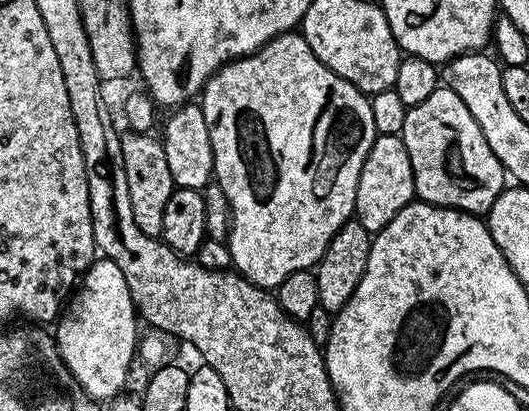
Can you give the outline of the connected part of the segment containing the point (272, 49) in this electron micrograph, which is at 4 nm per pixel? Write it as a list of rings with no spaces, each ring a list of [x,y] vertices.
[[[288,32],[279,34],[269,40],[259,50],[244,58],[235,58],[227,62],[221,69],[203,85],[201,91],[201,105],[205,124],[209,124],[209,140],[215,157],[213,171],[214,181],[219,183],[221,192],[225,192],[225,200],[229,200],[231,209],[231,229],[227,232],[226,244],[231,253],[231,266],[238,273],[250,280],[254,286],[274,288],[298,270],[311,270],[318,263],[319,257],[325,252],[329,240],[348,222],[355,212],[355,197],[357,196],[357,180],[361,176],[361,164],[365,164],[365,156],[369,156],[369,148],[375,139],[375,125],[373,124],[373,108],[371,99],[363,91],[349,84],[341,76],[337,76],[309,48],[302,33]]]

